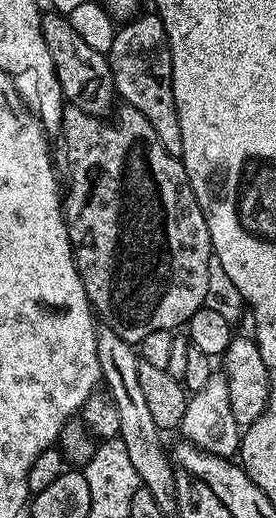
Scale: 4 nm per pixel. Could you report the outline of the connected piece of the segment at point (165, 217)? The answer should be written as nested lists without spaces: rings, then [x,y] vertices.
[[[69,105],[63,106],[61,135],[62,159],[66,162],[66,179],[64,175],[66,229],[70,245],[74,248],[74,264],[80,275],[80,281],[84,285],[88,301],[95,316],[100,320],[101,326],[112,329],[112,333],[116,333],[116,337],[135,345],[141,344],[142,339],[148,337],[148,333],[173,332],[175,329],[185,328],[192,313],[196,313],[200,308],[206,306],[208,261],[212,257],[212,248],[208,233],[208,221],[204,221],[204,213],[196,201],[196,193],[188,181],[181,158],[168,153],[168,149],[164,149],[164,145],[160,145],[160,137],[156,137],[156,129],[152,129],[152,125],[148,125],[144,113],[125,105],[119,106],[109,117],[89,115],[84,113],[84,109],[76,109]]]

